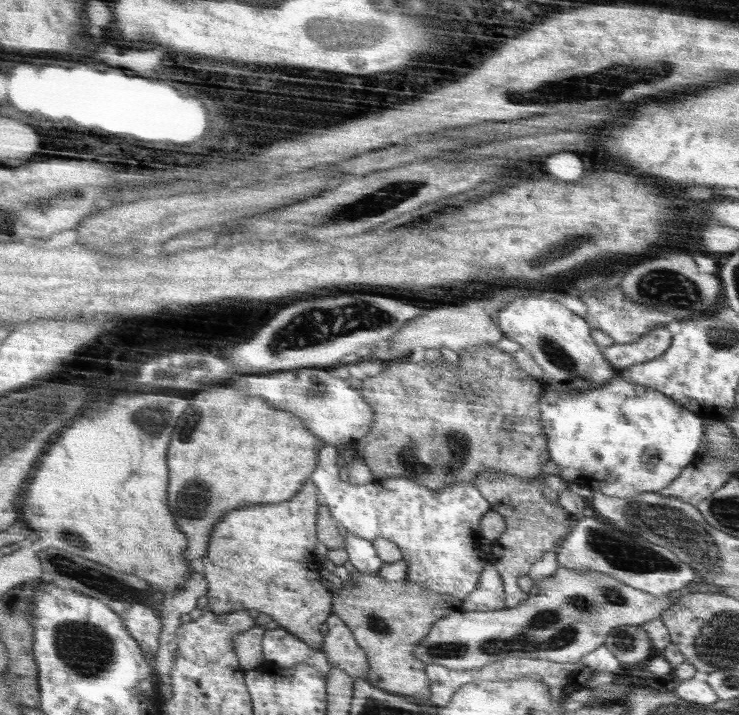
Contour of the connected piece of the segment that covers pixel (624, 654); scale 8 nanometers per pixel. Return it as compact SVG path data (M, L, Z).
M626 625L613 628L605 640L605 645L614 652L626 668L641 666L650 656L650 639L641 625Z

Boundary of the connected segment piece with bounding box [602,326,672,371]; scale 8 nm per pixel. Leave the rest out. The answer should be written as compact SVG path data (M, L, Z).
M657 327L630 344L613 343L602 350L606 360L616 370L622 371L636 364L648 363L664 355L672 340L672 334L666 327Z

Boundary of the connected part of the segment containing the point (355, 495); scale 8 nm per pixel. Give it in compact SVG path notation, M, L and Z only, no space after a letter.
M325 445L320 449L320 462L312 474L311 481L318 487L320 499L330 508L330 514L335 522L340 522L347 534L354 534L364 540L388 538L398 544L404 558L407 574L405 580L412 584L420 584L422 588L430 588L432 592L442 595L450 594L465 600L466 595L474 592L474 587L481 580L484 568L484 552L482 552L482 536L480 536L482 514L492 510L492 505L482 498L481 491L470 482L458 482L446 486L442 490L426 488L409 478L375 478L371 483L354 486L338 477L338 447Z

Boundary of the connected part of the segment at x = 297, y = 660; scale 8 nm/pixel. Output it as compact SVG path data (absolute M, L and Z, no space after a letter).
M279 626L264 631L261 642L265 663L284 669L312 664L325 679L328 678L330 665L323 651L308 645L285 628Z

